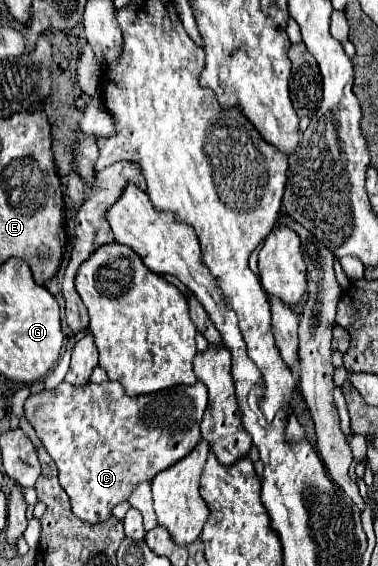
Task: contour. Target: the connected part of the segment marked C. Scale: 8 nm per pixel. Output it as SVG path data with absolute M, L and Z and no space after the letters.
M200 380L194 386L174 386L136 398L128 398L120 382L90 382L84 386L70 386L68 382L62 382L54 390L30 394L24 402L24 416L36 430L36 436L40 438L46 452L52 456L58 468L60 484L70 496L72 512L78 518L96 524L108 520L112 508L118 502L128 500L136 484L152 480L158 472L176 464L194 450L194 446L200 442L200 420L204 416L206 402L208 390Z

